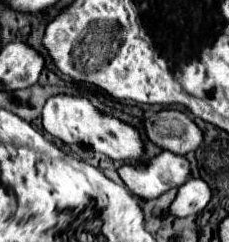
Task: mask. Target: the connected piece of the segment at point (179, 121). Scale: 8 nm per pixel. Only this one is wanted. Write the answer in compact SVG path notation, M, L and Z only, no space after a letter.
M161 109L147 117L145 131L151 143L175 155L195 151L203 141L203 131L191 121L191 117L175 109Z

